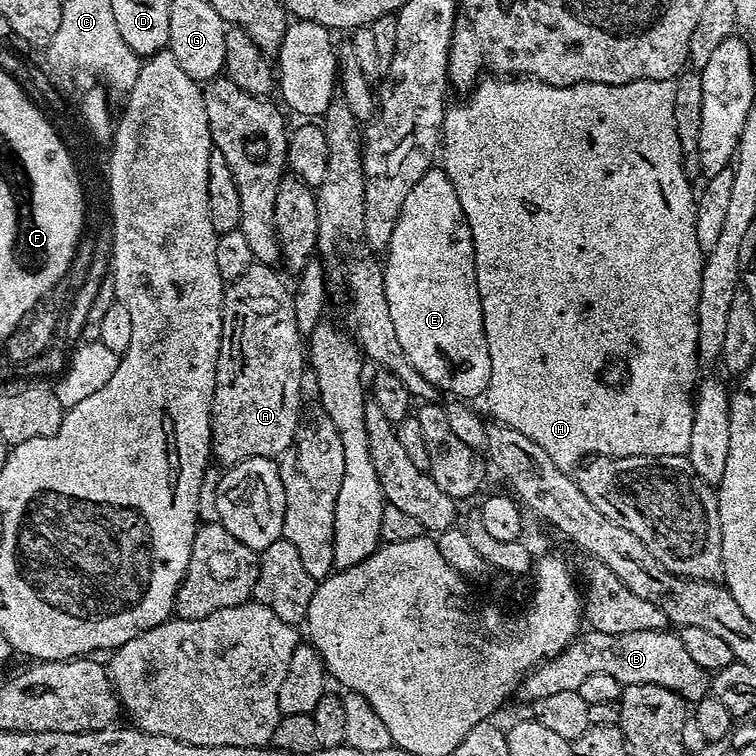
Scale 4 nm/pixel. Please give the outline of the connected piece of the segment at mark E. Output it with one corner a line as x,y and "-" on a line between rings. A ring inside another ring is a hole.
433,166
429,168
410,194
406,194
406,202
402,202
402,214
394,226
394,234
390,236
388,251
382,260
384,266
384,277
386,278
386,298
390,301
390,314
394,321
394,330
398,333
398,343
410,358
410,366
426,378
441,393
453,392
451,395
456,398
472,398
468,396
483,397
488,390
490,382
490,350
486,346
486,330
484,329
484,315
482,314
482,298
478,294
478,274
474,262
474,238
470,234
470,226
464,220
462,202
458,202
458,190
454,190
454,182
445,174
443,167

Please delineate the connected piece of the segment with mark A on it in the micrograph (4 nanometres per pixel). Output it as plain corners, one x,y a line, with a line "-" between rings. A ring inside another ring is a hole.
254,262
242,278
231,281
224,289
224,321
220,357
216,367
216,385
212,399
212,456
231,466
246,458
279,458
292,445
300,426
302,399
300,379
306,376
306,340
295,321
293,293
280,281
271,264

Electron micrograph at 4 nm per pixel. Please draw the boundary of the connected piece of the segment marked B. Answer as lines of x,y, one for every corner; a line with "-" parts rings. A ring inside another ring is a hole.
584,630
576,639
569,642
558,655
537,664
519,685
519,695
524,695
528,702
547,698
549,694
559,694
565,690
579,692
583,680
590,678
590,674
611,674
618,678
621,686
625,684
654,684
666,686
674,690
685,701
695,702
703,696
709,695
710,676
698,662
692,661
690,653
682,647
682,638
672,630
634,630
630,634
602,634
591,630

